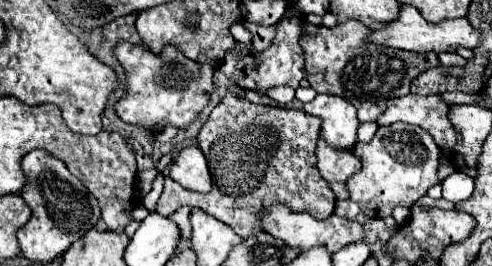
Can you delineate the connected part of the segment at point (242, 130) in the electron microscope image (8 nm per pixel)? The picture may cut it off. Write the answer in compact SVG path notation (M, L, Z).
M227 89L197 137L199 147L209 159L213 189L201 195L175 185L173 179L165 179L155 209L159 215L169 217L181 205L199 207L227 223L241 237L261 231L261 209L273 203L285 203L293 211L307 211L317 219L327 219L335 209L335 195L317 169L315 145L319 129L319 117L305 111L253 105L247 99L239 99L233 89Z

